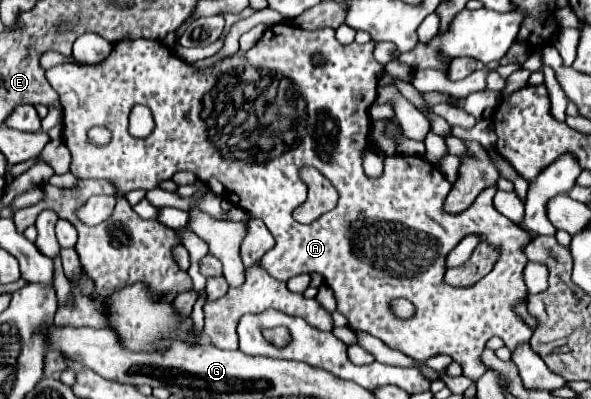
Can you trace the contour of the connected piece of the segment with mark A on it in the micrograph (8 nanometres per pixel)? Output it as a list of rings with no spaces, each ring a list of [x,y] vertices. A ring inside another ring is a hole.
[[[281,22],[267,28],[259,42],[245,54],[239,50],[237,54],[203,70],[197,70],[181,60],[159,40],[121,40],[101,64],[61,64],[47,70],[47,80],[59,94],[63,108],[63,138],[73,156],[71,172],[77,178],[113,180],[123,194],[135,188],[153,190],[179,170],[195,172],[197,178],[215,194],[219,182],[231,204],[247,210],[251,218],[261,218],[273,234],[275,248],[261,258],[261,266],[273,278],[287,282],[301,272],[323,274],[327,286],[335,292],[337,310],[349,320],[353,330],[367,332],[383,340],[389,348],[399,350],[419,362],[435,354],[451,354],[451,358],[461,364],[463,374],[477,382],[487,370],[487,366],[479,362],[479,356],[491,336],[503,338],[505,346],[513,350],[517,344],[529,342],[533,334],[533,330],[513,312],[513,306],[527,296],[527,286],[523,280],[523,268],[527,264],[523,248],[527,244],[527,234],[495,210],[495,186],[483,190],[469,210],[461,214],[447,214],[443,210],[443,202],[451,190],[451,184],[421,156],[395,154],[385,160],[385,172],[381,178],[369,178],[363,174],[361,152],[371,146],[367,111],[375,102],[377,80],[383,70],[383,66],[373,60],[371,50],[373,42],[358,44],[354,41],[349,46],[341,46],[335,38],[335,30],[331,28],[309,32]],[[315,52],[325,56],[325,66],[313,66],[311,58]],[[135,104],[147,106],[155,120],[153,132],[143,140],[127,134],[127,118]],[[95,124],[107,126],[113,132],[111,142],[103,148],[95,148],[83,140],[87,130]],[[303,166],[317,168],[339,192],[337,208],[323,214],[309,226],[295,222],[291,216],[291,212],[307,198],[307,184],[299,176]],[[469,234],[475,234],[481,242],[495,246],[499,250],[499,258],[493,270],[479,280],[479,284],[467,288],[447,286],[443,280],[445,258]],[[393,298],[407,298],[413,302],[417,308],[415,316],[411,320],[397,320],[389,312],[389,302]]]

